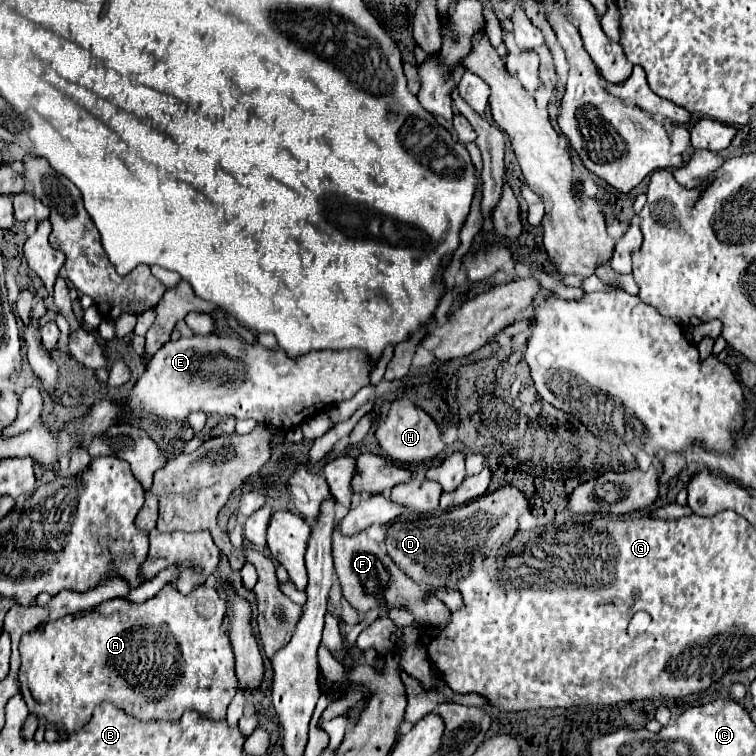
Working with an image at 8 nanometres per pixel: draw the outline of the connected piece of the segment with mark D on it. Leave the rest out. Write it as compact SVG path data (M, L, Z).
M512 486L498 488L492 494L480 496L476 502L452 508L446 512L430 512L424 516L416 516L410 520L396 520L386 530L386 552L392 556L392 560L420 586L432 586L432 588L444 588L444 586L456 586L456 580L464 578L466 570L472 570L474 554L484 550L492 550L498 544L508 542L518 532L518 518L528 510L528 498Z

